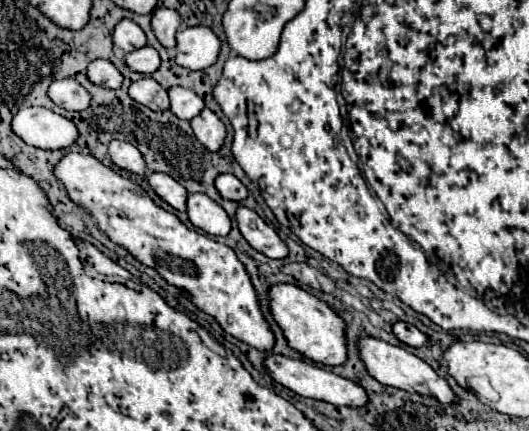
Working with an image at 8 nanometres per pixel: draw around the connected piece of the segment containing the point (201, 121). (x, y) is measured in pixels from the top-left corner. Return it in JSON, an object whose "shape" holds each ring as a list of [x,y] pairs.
{"shape":[[[209,108],[201,110],[193,120],[191,120],[193,132],[197,136],[197,140],[211,152],[217,152],[227,136],[225,124],[219,120],[219,116],[215,112],[211,112]]]}

